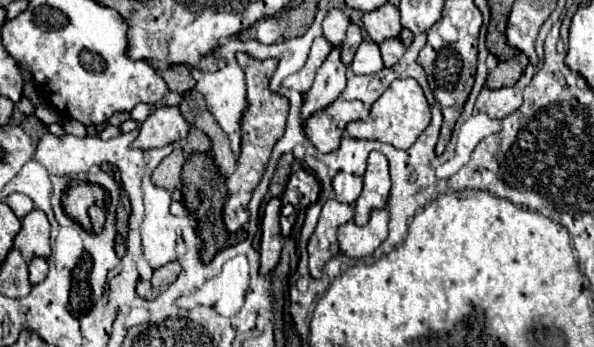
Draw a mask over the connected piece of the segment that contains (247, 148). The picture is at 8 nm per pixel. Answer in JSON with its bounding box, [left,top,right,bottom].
[224,53,288,233]

